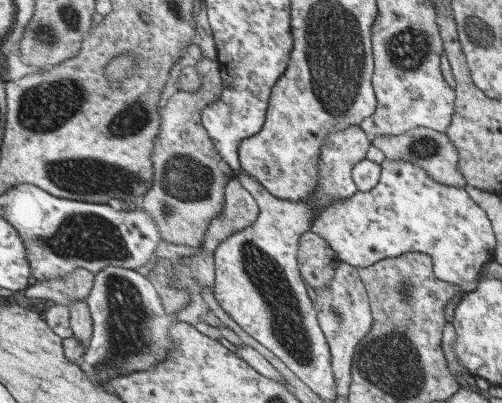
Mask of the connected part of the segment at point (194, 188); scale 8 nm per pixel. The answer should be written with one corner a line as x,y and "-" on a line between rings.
202,57
196,63
199,73
198,91
185,91
179,89
168,99
161,112
161,130
156,139
156,148
152,154
154,162
154,191
144,196
143,209
150,212
159,225
161,236
175,244
186,244
191,247
200,247
206,226
212,218
218,217
224,203
224,188
226,182
233,178
232,170
214,149
212,142
201,125
201,111
208,104
218,100
222,91
222,77
220,76
220,64
215,60

